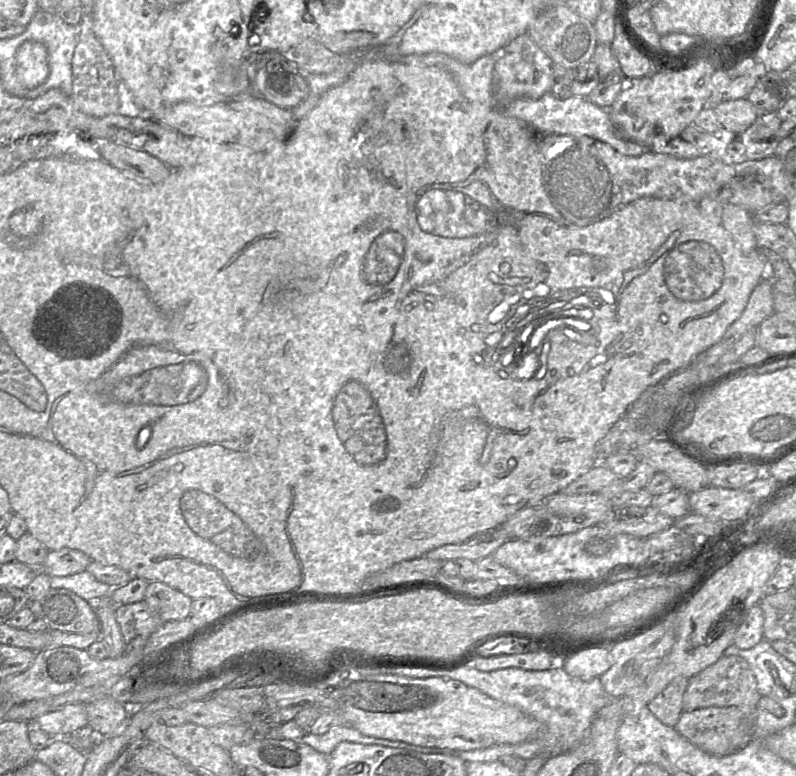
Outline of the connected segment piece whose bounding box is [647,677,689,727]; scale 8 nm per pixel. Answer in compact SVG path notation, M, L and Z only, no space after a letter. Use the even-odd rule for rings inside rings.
M678 677L670 682L649 703L648 708L665 725L674 727L683 713L683 696L689 678Z

